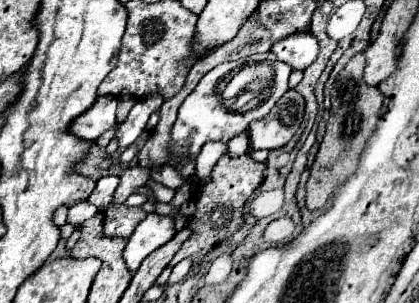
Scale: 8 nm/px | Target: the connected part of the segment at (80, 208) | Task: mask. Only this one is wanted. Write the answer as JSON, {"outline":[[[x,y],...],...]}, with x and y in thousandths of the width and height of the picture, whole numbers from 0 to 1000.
{"outline":[[[210,663],[177,670],[177,677],[162,690],[162,736],[167,736],[167,743],[191,743],[191,736],[220,723],[229,703],[234,703],[234,690],[229,690],[220,670],[210,670]]]}

